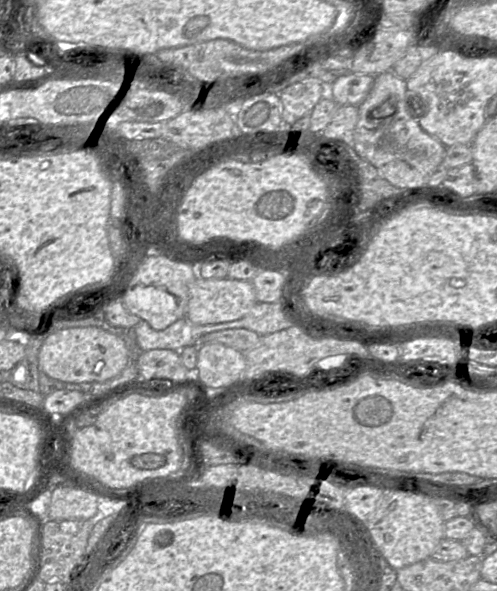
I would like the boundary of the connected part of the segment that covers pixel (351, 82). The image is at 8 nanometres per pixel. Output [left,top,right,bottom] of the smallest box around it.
[328,73,377,106]

